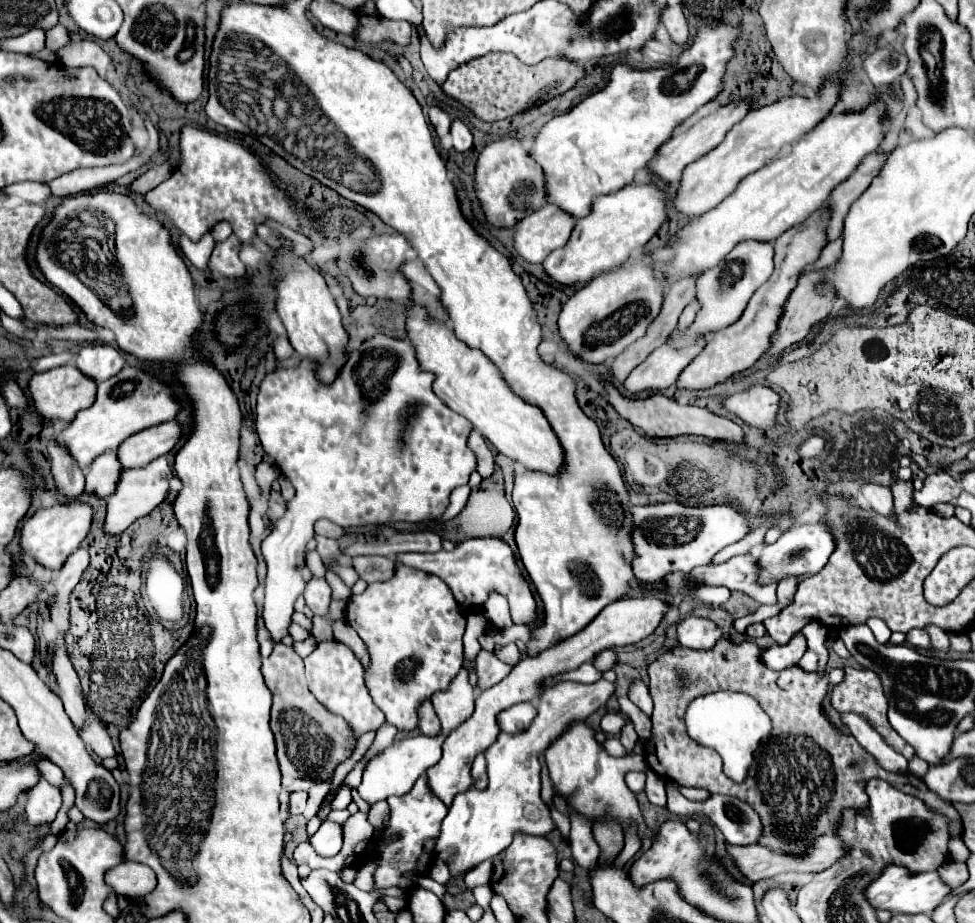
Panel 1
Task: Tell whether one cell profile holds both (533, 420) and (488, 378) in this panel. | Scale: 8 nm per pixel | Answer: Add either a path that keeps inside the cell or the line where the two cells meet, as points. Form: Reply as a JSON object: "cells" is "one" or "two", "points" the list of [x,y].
{"cells":"one","points":[[510,402]]}

